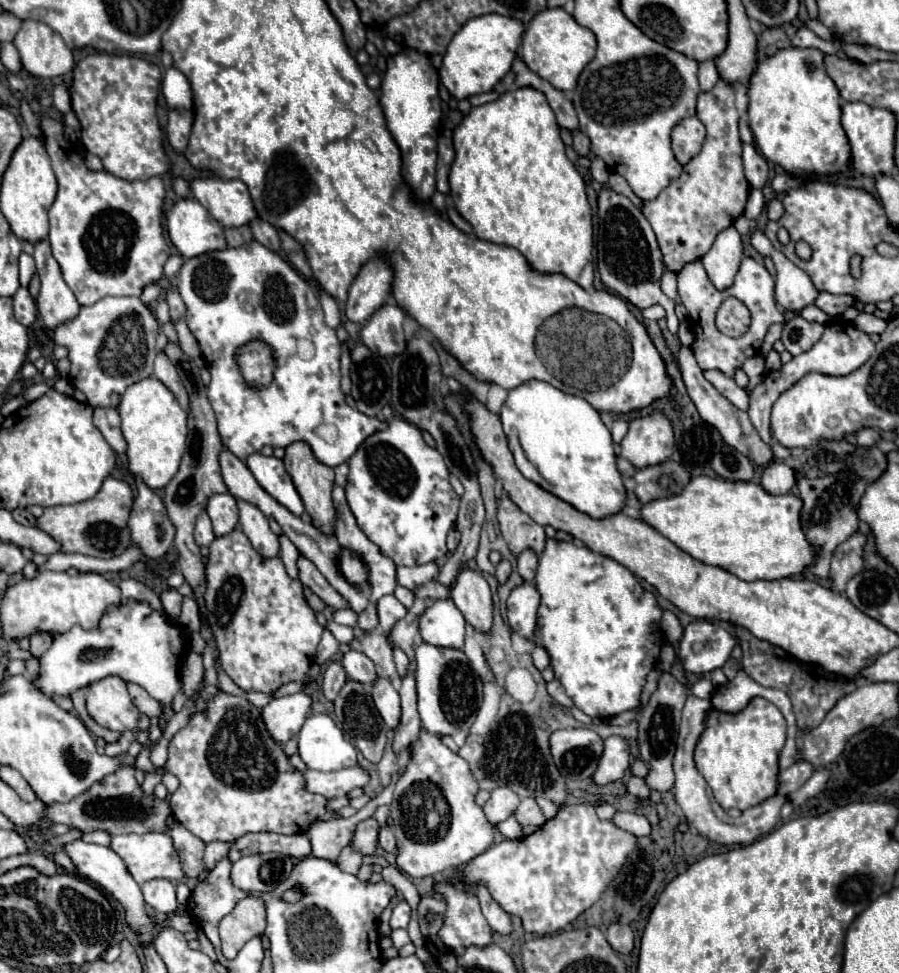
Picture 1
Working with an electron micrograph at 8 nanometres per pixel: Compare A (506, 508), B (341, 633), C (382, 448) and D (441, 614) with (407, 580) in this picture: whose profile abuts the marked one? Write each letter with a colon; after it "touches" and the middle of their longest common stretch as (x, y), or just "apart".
A: apart
B: apart
C: touches (415, 565)
D: apart

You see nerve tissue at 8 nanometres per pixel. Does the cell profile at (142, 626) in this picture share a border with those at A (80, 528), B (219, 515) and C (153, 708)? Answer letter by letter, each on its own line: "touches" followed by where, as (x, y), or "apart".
A: apart
B: apart
C: touches (146, 691)

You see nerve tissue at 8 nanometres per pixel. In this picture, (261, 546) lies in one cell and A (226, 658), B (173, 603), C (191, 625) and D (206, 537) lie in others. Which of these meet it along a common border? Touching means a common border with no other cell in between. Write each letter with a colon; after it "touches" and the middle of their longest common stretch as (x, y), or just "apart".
A: touches (253, 547)
B: apart
C: apart
D: apart

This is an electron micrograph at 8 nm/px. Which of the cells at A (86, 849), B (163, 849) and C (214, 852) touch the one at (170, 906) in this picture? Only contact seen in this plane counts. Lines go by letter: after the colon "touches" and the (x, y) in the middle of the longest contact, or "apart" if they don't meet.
A: touches (144, 899)
B: touches (159, 878)
C: apart

